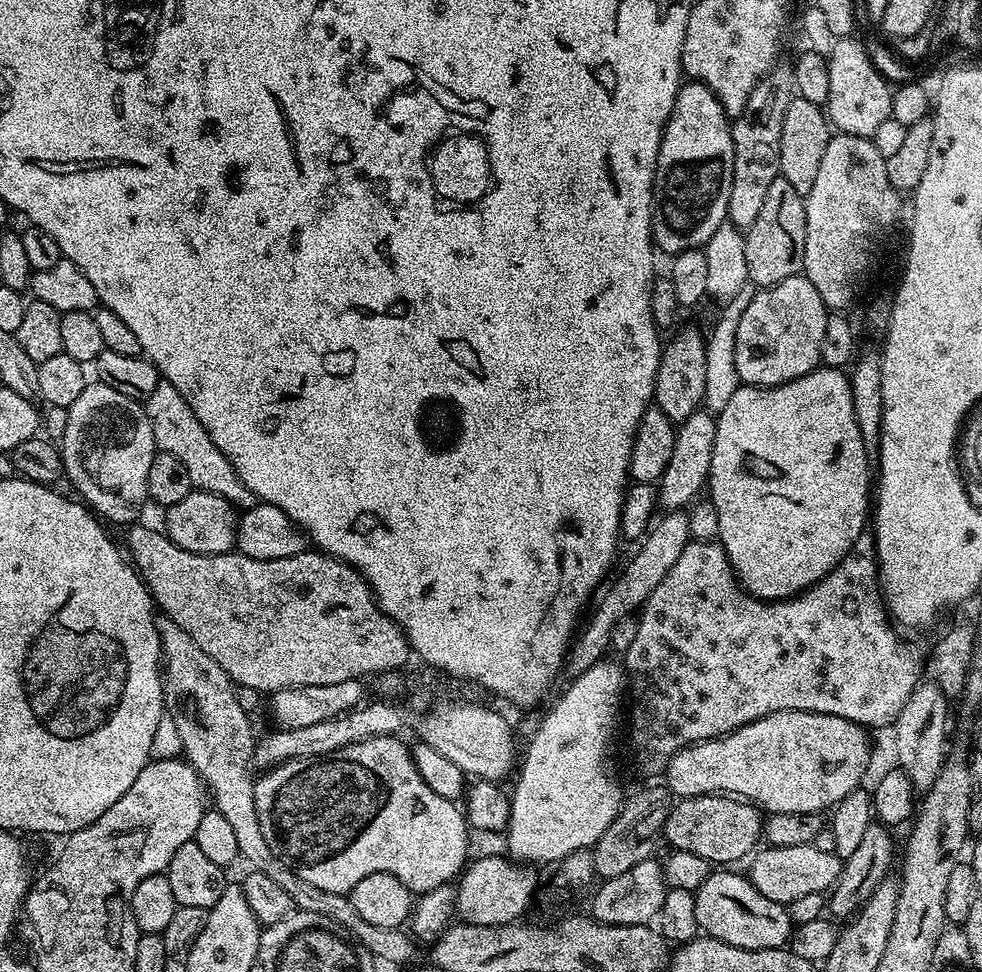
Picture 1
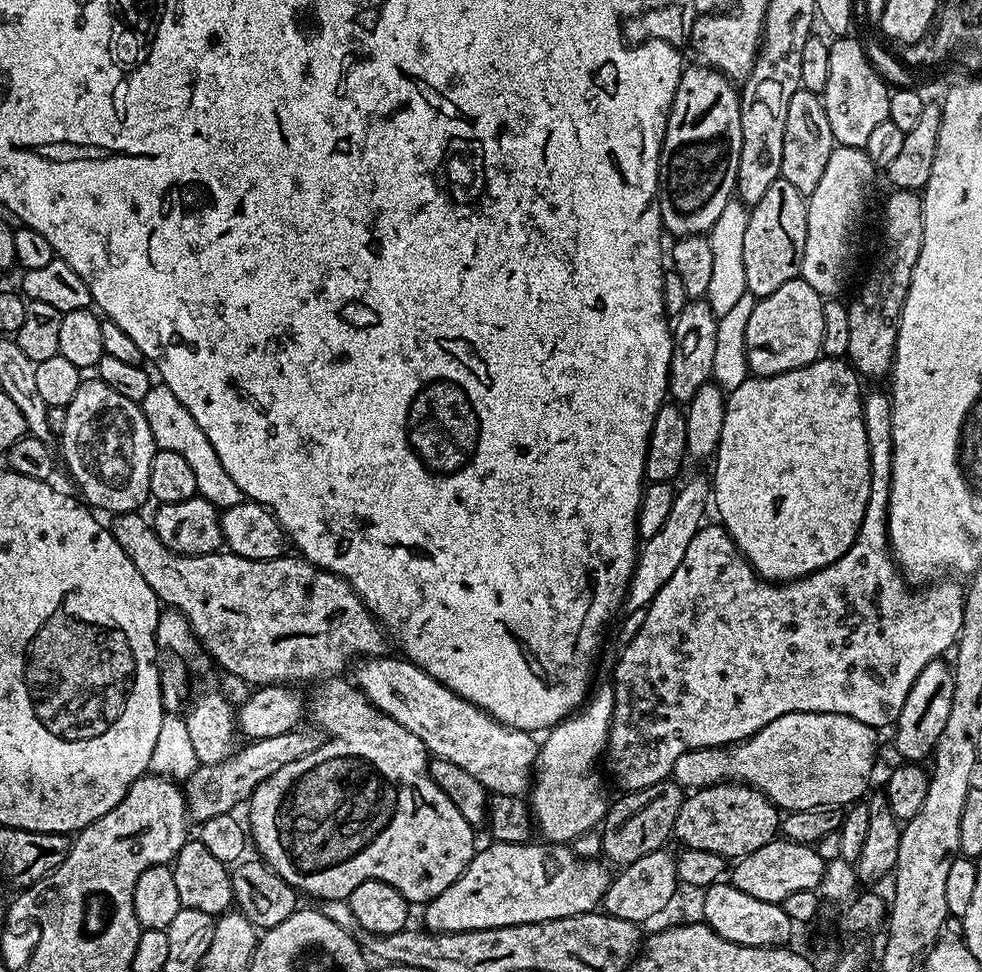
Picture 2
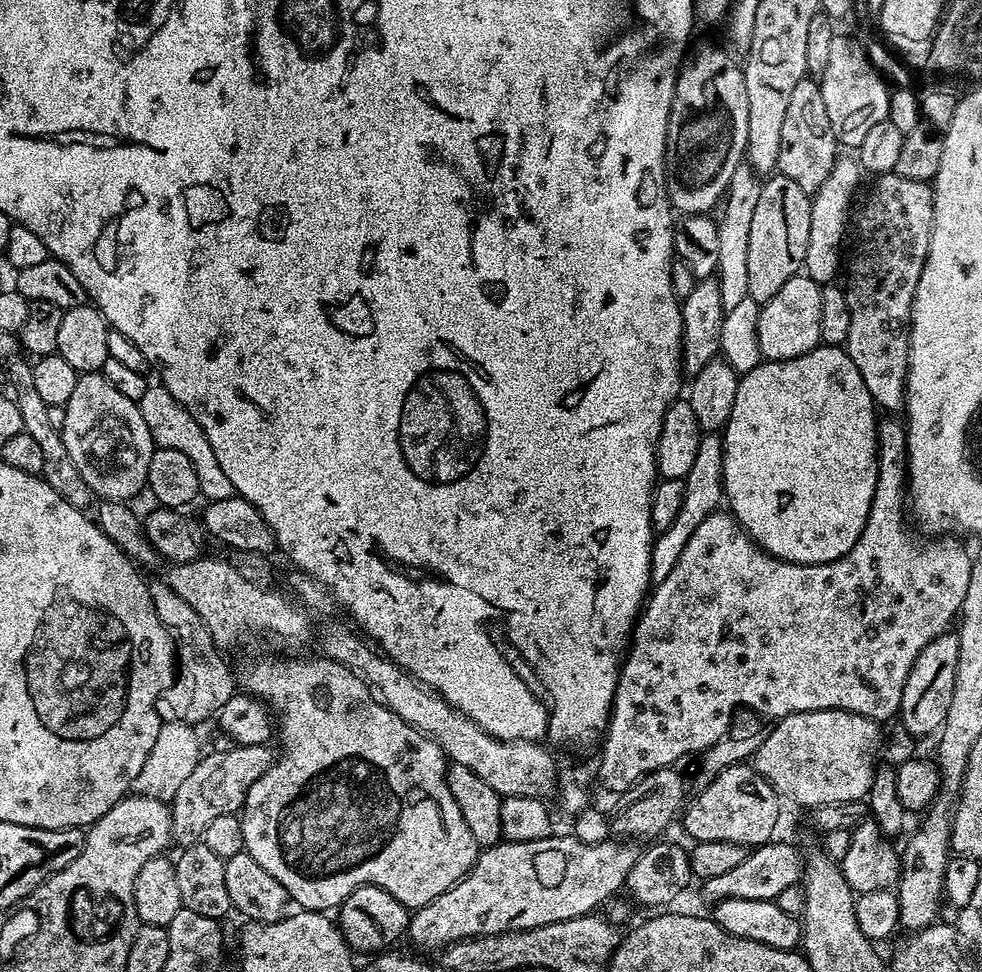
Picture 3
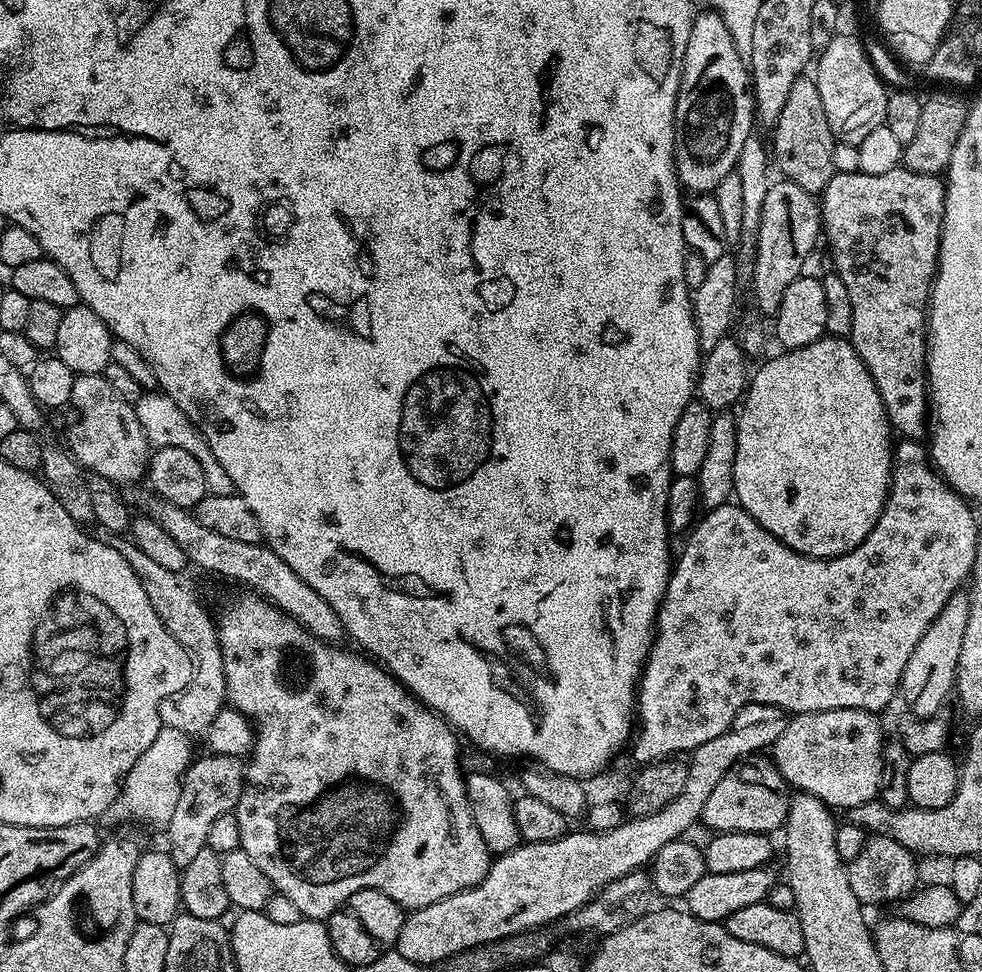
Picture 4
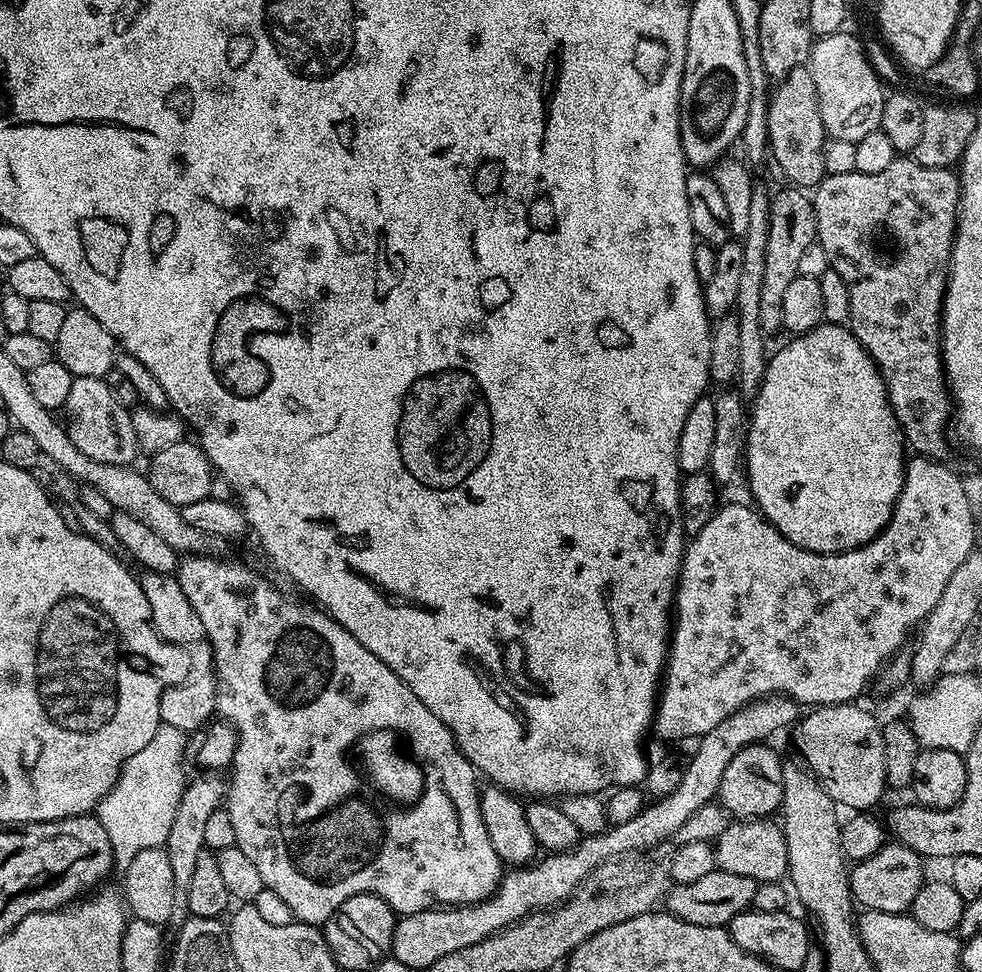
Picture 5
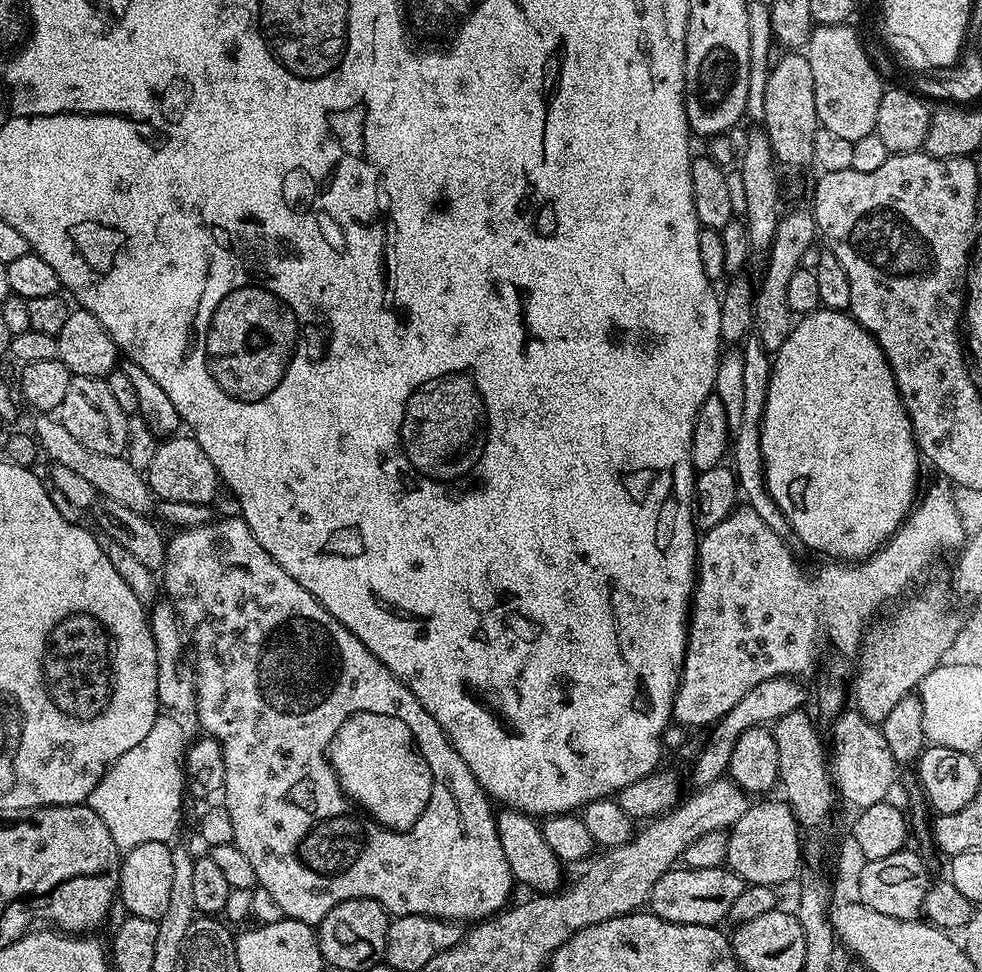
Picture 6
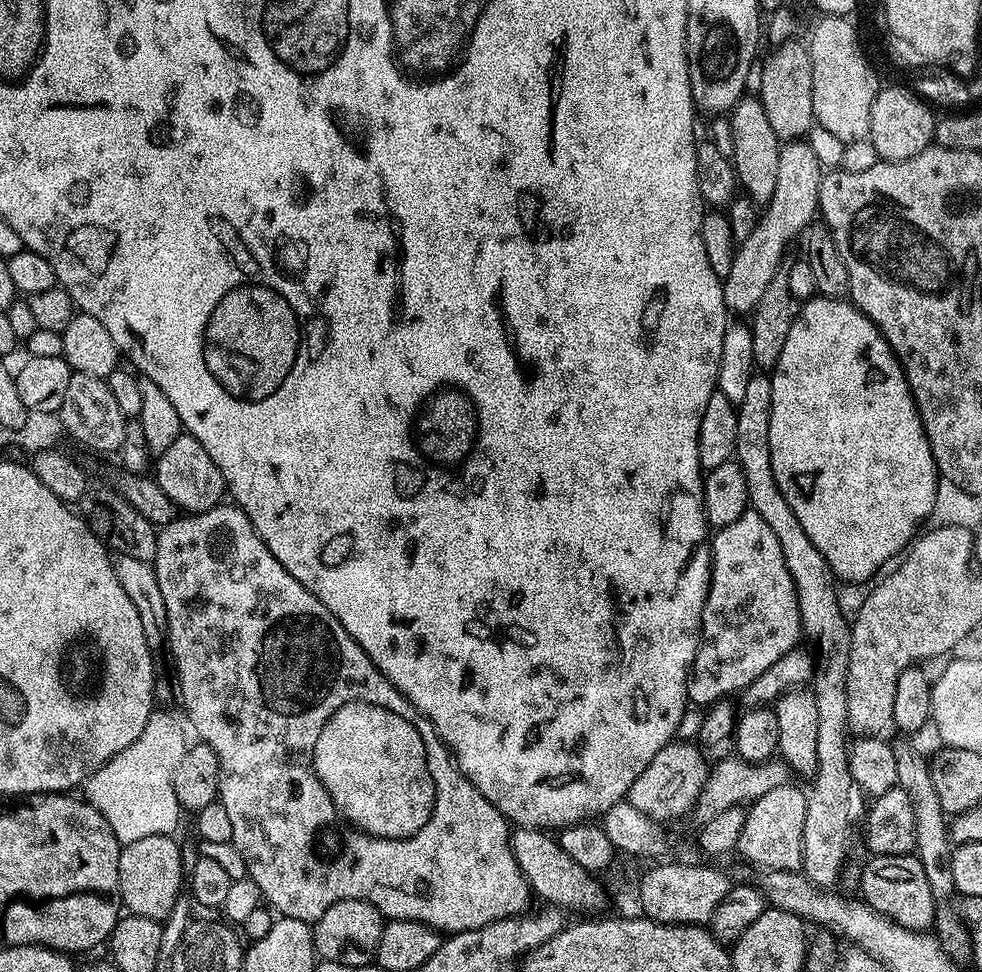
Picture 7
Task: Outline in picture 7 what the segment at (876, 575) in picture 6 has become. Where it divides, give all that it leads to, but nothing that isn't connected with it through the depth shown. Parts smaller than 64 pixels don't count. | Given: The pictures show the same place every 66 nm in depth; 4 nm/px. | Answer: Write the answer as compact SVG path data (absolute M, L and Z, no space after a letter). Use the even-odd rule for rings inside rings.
M743 512L730 526L715 529L710 547L712 577L700 615L700 645L688 677L688 699L702 706L743 693L802 640L795 584L773 531L758 513Z

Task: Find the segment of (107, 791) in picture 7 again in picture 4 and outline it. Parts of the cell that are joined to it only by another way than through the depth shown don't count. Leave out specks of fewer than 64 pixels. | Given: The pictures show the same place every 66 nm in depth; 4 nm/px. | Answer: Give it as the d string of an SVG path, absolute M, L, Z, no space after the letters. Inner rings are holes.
M161 727L158 738L150 742L150 747L142 754L142 758L138 758L138 762L134 762L132 769L124 775L120 795L111 807L118 819L141 820L160 830L167 829L170 817L174 814L174 805L178 803L180 781L184 779L184 773L194 759L192 742L193 737L182 730Z

